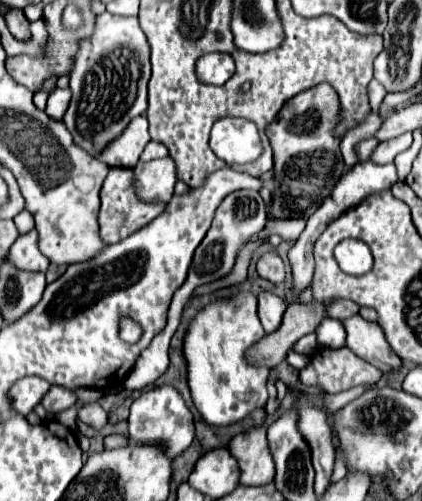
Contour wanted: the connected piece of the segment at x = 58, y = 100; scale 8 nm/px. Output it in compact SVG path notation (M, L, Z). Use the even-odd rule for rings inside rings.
M57 87L55 91L49 93L45 113L47 113L53 121L61 121L61 119L63 119L63 113L67 111L69 99L71 99L71 91L69 91L69 89L59 89L59 87Z

